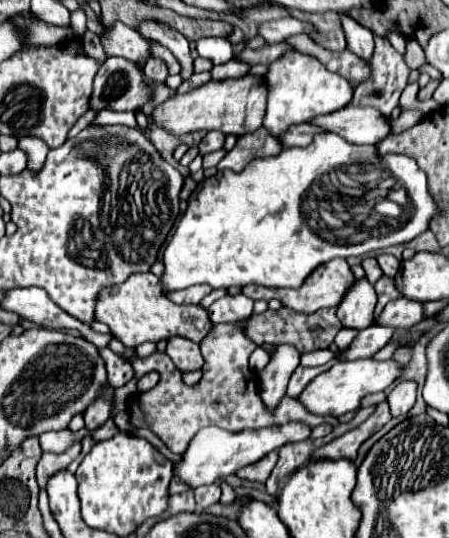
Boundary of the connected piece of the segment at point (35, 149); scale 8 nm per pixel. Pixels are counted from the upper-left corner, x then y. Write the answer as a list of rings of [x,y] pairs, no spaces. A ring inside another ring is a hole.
[[[23,137],[19,141],[19,149],[25,151],[27,167],[33,171],[43,167],[43,159],[47,157],[47,151],[49,151],[49,147],[43,143],[43,139],[35,139],[35,137]]]

